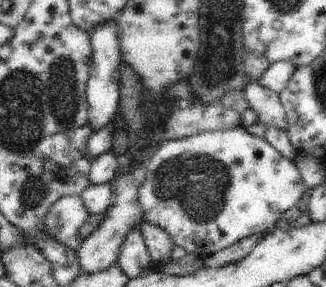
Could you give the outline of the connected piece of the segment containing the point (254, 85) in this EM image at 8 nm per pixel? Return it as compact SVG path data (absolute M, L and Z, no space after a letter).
M247 79L244 95L250 108L255 111L258 122L286 130L286 112L280 101L280 94L260 85L257 80Z

